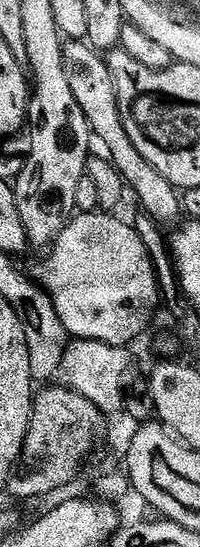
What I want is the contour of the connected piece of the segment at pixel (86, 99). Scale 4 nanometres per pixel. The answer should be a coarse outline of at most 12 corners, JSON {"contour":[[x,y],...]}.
{"contour":[[63,45],[69,89],[106,158],[159,225],[181,195],[129,141],[107,60]]}

